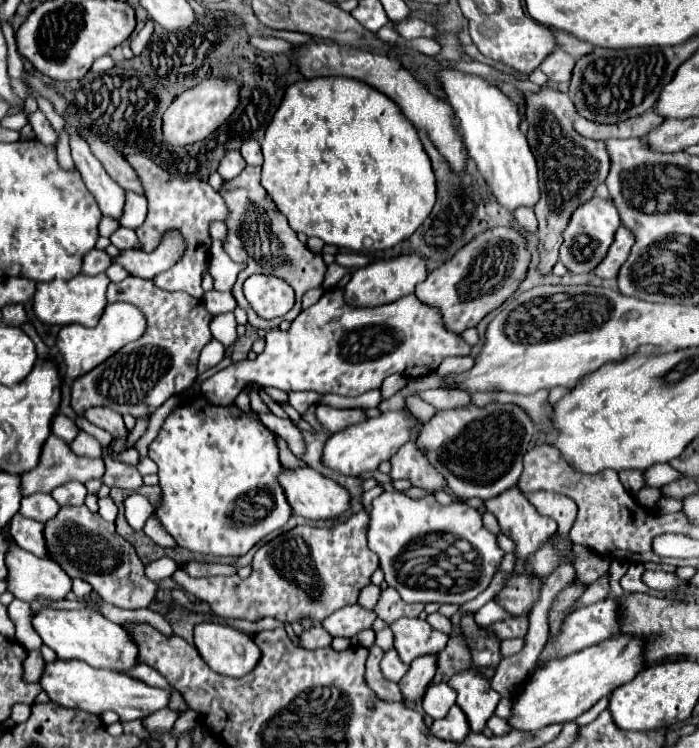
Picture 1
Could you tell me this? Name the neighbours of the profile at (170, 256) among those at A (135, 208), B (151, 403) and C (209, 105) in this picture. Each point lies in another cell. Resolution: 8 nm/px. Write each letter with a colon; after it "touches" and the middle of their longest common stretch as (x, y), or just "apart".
A: apart
B: touches (141, 277)
C: apart

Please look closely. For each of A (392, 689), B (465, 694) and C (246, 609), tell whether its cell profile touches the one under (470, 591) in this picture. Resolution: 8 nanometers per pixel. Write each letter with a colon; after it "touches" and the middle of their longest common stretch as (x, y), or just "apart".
A: apart
B: apart
C: touches (367, 541)

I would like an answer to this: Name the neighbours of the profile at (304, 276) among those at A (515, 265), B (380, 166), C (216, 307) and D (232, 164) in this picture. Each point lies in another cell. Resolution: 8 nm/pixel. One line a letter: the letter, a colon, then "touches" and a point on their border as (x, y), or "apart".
A: apart
B: touches (275, 203)
C: touches (234, 297)
D: touches (236, 176)

